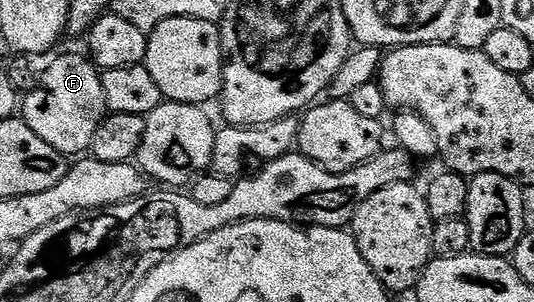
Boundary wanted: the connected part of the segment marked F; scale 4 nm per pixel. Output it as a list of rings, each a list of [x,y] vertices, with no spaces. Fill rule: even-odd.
[[[86,54],[56,57],[20,104],[21,119],[26,121],[32,134],[44,138],[52,150],[60,150],[67,158],[78,158],[90,152],[96,130],[107,112],[102,72]]]

